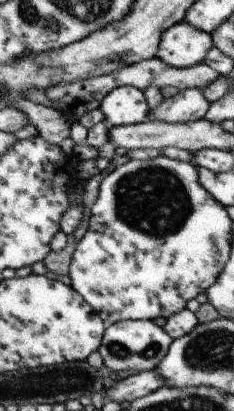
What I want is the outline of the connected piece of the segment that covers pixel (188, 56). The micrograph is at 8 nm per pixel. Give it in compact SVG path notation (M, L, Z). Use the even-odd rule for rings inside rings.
M184 19L161 37L161 48L157 57L171 66L187 68L200 64L212 47L211 35Z

